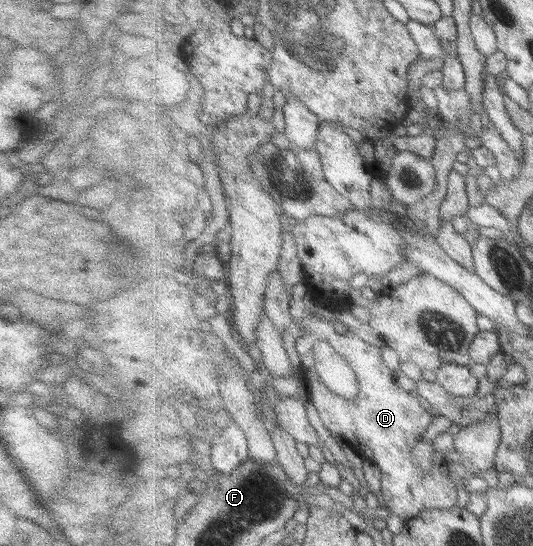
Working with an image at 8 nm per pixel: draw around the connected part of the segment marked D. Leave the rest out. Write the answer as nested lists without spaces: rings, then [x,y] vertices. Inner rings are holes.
[[[326,315],[325,319],[312,319],[307,317],[301,320],[301,332],[296,332],[296,351],[300,357],[301,369],[306,372],[306,381],[310,389],[312,402],[320,412],[320,416],[326,422],[326,428],[333,435],[339,435],[343,439],[347,439],[351,443],[351,447],[355,447],[365,459],[371,459],[381,471],[383,471],[383,499],[382,503],[385,514],[395,514],[404,522],[415,519],[429,509],[451,510],[459,505],[459,495],[457,495],[456,482],[451,480],[449,476],[443,475],[439,467],[432,466],[431,471],[423,471],[421,467],[417,467],[413,463],[411,451],[415,447],[415,443],[421,439],[422,435],[429,427],[429,421],[433,421],[433,415],[426,404],[421,400],[421,397],[414,391],[405,391],[399,388],[395,383],[395,372],[385,363],[382,356],[382,348],[370,345],[359,337],[357,343],[356,334],[351,330],[351,333],[339,333],[340,326],[336,320]],[[318,341],[328,341],[346,360],[352,365],[352,368],[358,375],[360,381],[360,394],[355,401],[349,401],[329,391],[328,387],[322,382],[319,374],[316,372],[316,361],[314,358],[314,345]]]

